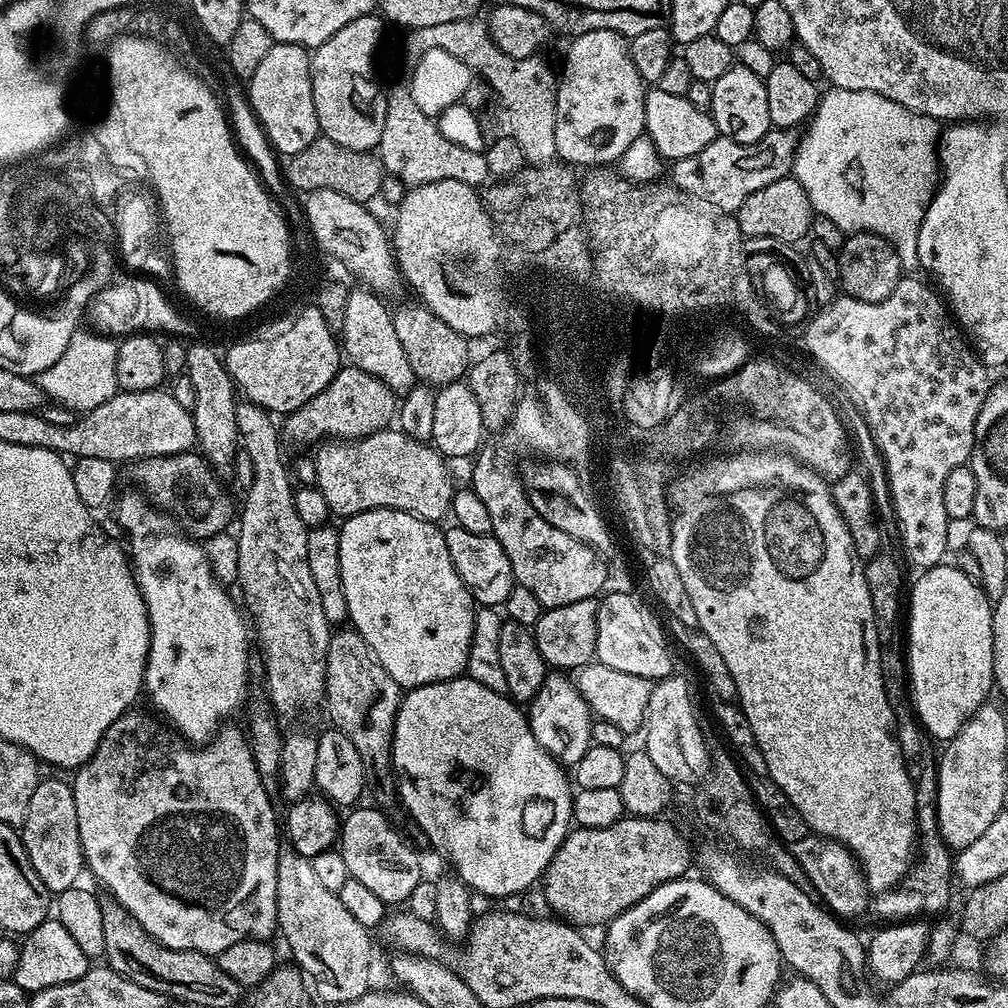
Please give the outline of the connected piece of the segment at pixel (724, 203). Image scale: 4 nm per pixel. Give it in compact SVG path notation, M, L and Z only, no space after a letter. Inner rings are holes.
M776 128L758 138L758 142L749 144L734 142L730 138L717 135L716 139L710 142L710 146L698 150L698 154L677 160L671 165L671 187L701 205L709 204L709 209L735 214L742 202L750 198L750 194L791 173L798 143L796 134L791 128Z

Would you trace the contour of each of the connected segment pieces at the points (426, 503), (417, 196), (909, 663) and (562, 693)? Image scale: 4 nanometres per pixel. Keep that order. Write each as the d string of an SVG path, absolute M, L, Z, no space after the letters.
M385 430L358 440L332 438L316 450L315 487L326 498L329 513L336 515L337 512L340 518L375 508L393 508L423 520L440 522L447 512L453 511L452 476L444 465L447 464L445 457L431 443L416 440L399 430Z
M454 180L434 181L429 184L409 187L405 192L404 201L401 202L400 209L395 209L394 212L399 224L394 235L395 261L402 269L403 275L404 272L408 275L409 282L420 291L421 298L419 297L419 299L431 309L432 313L438 318L442 318L446 322L446 326L450 326L458 334L462 334L465 338L473 338L472 336L488 336L491 332L495 333L500 328L498 323L496 323L497 313L500 309L500 269L497 263L499 249L496 248L496 241L491 235L492 229L488 218L484 216L484 212L480 211L480 205L476 204L476 198L472 196L472 192L468 191L468 182Z
M937 566L919 573L920 577L912 588L912 613L908 616L908 644L906 640L906 672L910 677L910 692L912 688L910 700L913 705L916 703L914 712L924 731L937 741L941 740L940 742L951 740L968 717L989 699L988 691L993 691L994 688L993 605L973 577L971 580L960 568L944 567Z
M545 679L543 688L530 702L526 715L538 742L554 759L560 761L561 765L574 766L594 743L592 737L594 713L588 703L581 698L571 679Z

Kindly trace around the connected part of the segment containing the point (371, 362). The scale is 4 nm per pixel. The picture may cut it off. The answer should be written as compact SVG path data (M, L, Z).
M365 286L353 287L349 294L346 318L342 331L342 348L353 365L368 374L374 374L390 390L397 394L405 394L418 383L414 370L410 366L410 358L398 340L398 333L394 330L392 312L383 304L377 293Z

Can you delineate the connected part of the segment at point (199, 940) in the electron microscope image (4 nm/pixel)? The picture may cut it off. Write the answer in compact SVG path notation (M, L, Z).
M129 710L124 715L118 717L110 726L110 730L106 730L106 734L100 739L100 745L94 750L94 754L89 760L83 764L75 773L76 780L71 781L72 793L74 794L74 810L78 810L78 834L82 842L82 850L84 851L84 862L89 873L93 872L102 883L108 887L108 892L115 903L121 904L122 907L136 919L140 925L146 930L146 934L150 934L162 946L173 948L174 950L190 950L191 952L206 952L209 954L218 954L222 950L226 950L226 946L234 946L234 942L242 942L243 940L268 940L271 932L277 931L276 923L276 891L278 890L278 858L282 851L282 828L276 825L276 812L272 809L272 800L268 797L268 792L264 789L265 781L262 779L258 768L256 767L255 758L253 756L253 746L246 739L245 733L240 733L236 728L221 727L215 736L209 739L208 743L203 746L193 746L185 742L175 731L169 730L155 715L147 716L144 712L136 712L137 710Z

